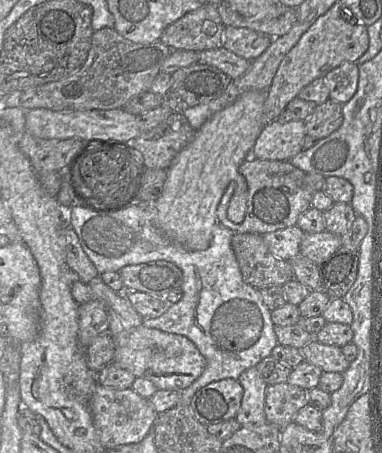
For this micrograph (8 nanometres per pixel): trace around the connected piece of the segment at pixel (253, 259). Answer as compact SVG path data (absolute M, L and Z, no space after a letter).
M236 232L231 247L244 282L258 290L283 286L295 278L290 263L270 251L263 235Z

